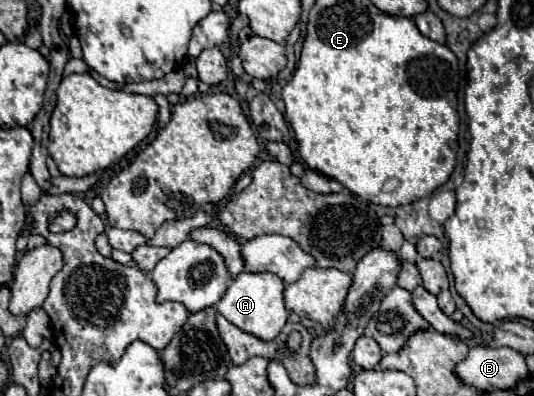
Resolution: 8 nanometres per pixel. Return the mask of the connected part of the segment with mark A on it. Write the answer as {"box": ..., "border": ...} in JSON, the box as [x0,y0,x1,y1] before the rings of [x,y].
{"box":[216,272,288,340],"border":[[[240,272],[226,294],[216,302],[216,310],[234,326],[258,336],[260,340],[274,340],[288,320],[284,306],[284,282],[272,272]]]}

